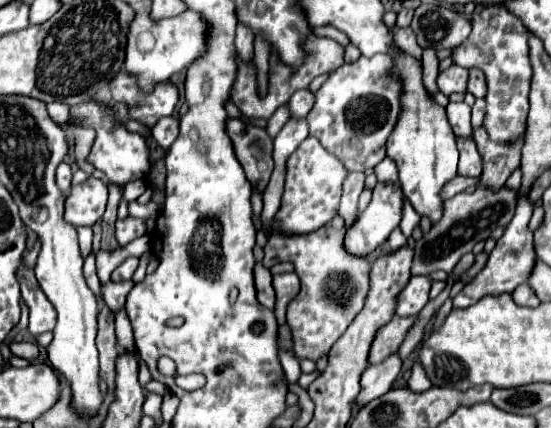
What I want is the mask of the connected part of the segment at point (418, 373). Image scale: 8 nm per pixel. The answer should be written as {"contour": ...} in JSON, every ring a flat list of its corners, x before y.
{"contour":[[414,364,412,376,410,376,410,380,408,380,408,388,410,388,412,392,424,392,424,390,428,390,430,386,432,386,432,384,430,384,430,380,426,378,424,370,422,370,418,364]]}

